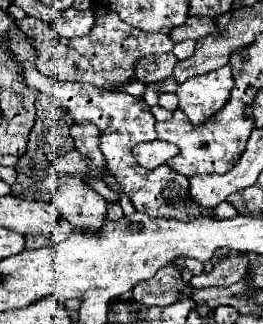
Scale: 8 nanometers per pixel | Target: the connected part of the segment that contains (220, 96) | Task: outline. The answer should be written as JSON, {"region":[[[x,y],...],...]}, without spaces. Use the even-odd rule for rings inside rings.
{"region":[[[230,67],[210,71],[210,75],[198,75],[198,79],[188,79],[186,83],[178,85],[178,89],[176,89],[178,109],[190,119],[192,125],[202,125],[208,119],[212,119],[228,103],[232,87],[234,87],[234,77],[232,77]]]}

